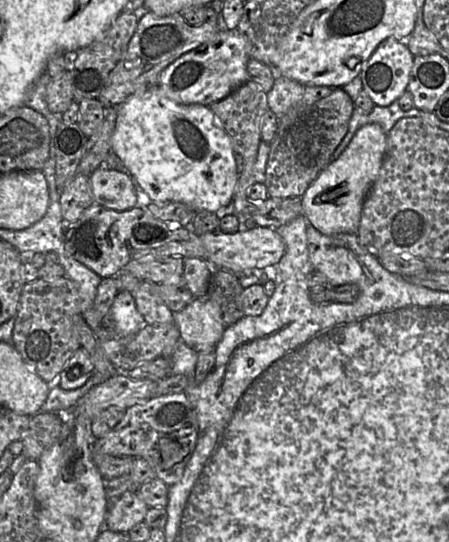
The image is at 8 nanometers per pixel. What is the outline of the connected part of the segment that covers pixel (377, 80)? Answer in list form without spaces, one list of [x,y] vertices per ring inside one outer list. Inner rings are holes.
[[[387,38],[361,69],[362,90],[375,105],[391,105],[407,90],[413,62],[414,56],[405,42]]]

